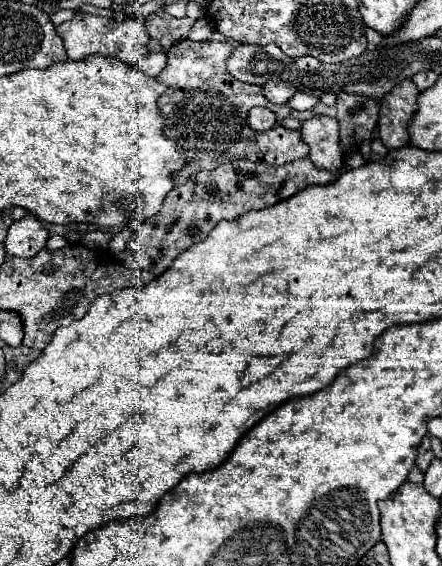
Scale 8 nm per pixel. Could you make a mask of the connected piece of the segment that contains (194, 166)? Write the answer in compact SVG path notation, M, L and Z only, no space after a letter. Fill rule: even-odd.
M182 40L182 42L174 44L168 50L166 68L172 68L172 70L164 70L158 76L158 80L162 80L168 86L166 92L160 96L158 104L160 104L160 110L162 110L164 118L166 118L166 136L176 140L178 146L186 152L186 158L188 158L188 166L174 176L176 184L184 184L186 178L190 178L194 172L214 170L214 168L230 162L230 160L248 158L252 162L266 162L270 166L282 166L286 162L292 162L292 160L298 160L298 158L306 158L306 142L302 140L300 130L284 128L282 120L292 116L292 118L304 122L304 120L314 118L314 112L312 110L296 112L290 106L270 104L268 100L264 100L262 88L258 88L254 84L242 84L240 80L230 76L228 70L226 70L226 60L230 58L232 50L234 48L228 42L192 42L192 40ZM254 106L264 106L264 108L268 108L268 110L272 110L276 114L276 124L274 124L272 130L256 132L256 130L252 130L248 126L246 116L248 116L248 110L254 108Z

